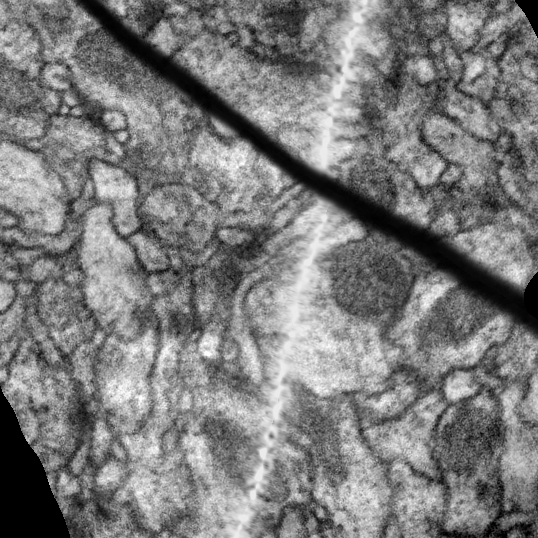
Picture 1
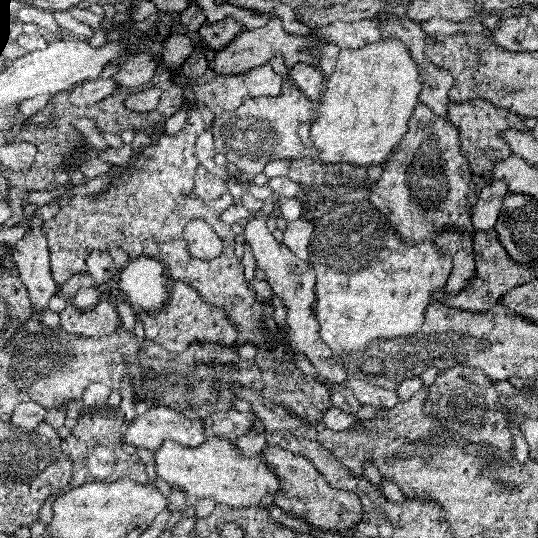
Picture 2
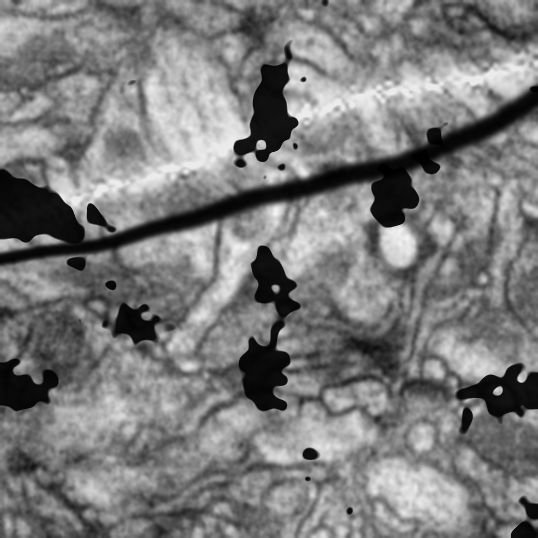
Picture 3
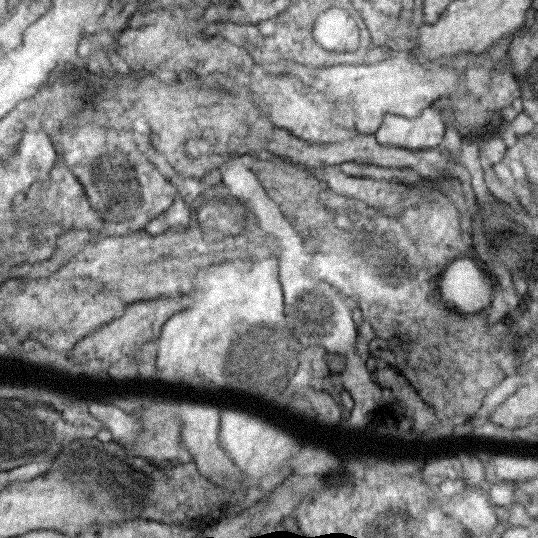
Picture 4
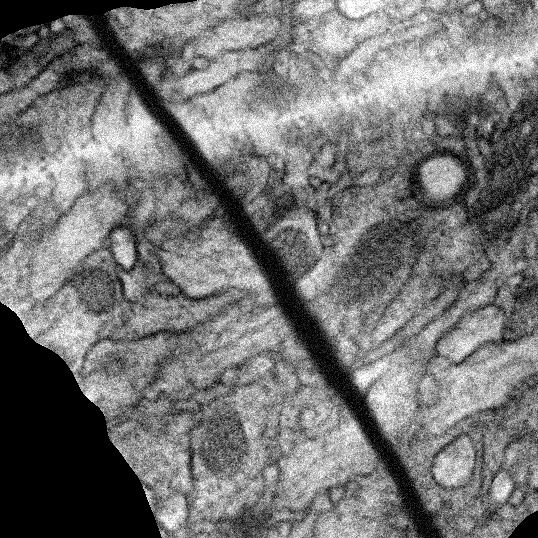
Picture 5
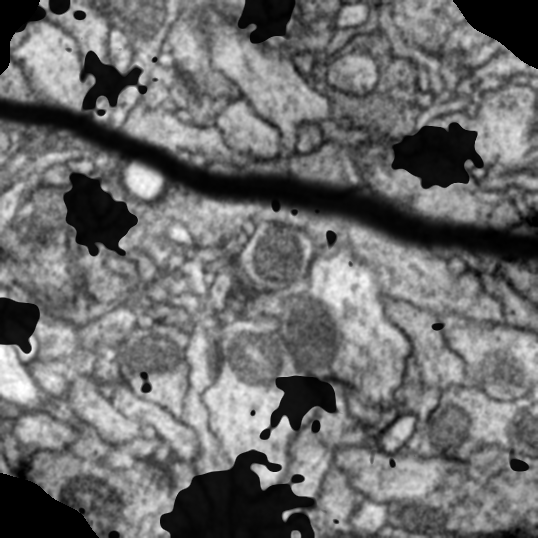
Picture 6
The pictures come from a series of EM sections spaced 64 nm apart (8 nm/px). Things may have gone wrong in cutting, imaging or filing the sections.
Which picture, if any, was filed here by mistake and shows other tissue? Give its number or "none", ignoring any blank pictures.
none

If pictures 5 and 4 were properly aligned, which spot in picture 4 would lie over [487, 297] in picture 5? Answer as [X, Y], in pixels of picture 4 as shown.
[439, 153]

